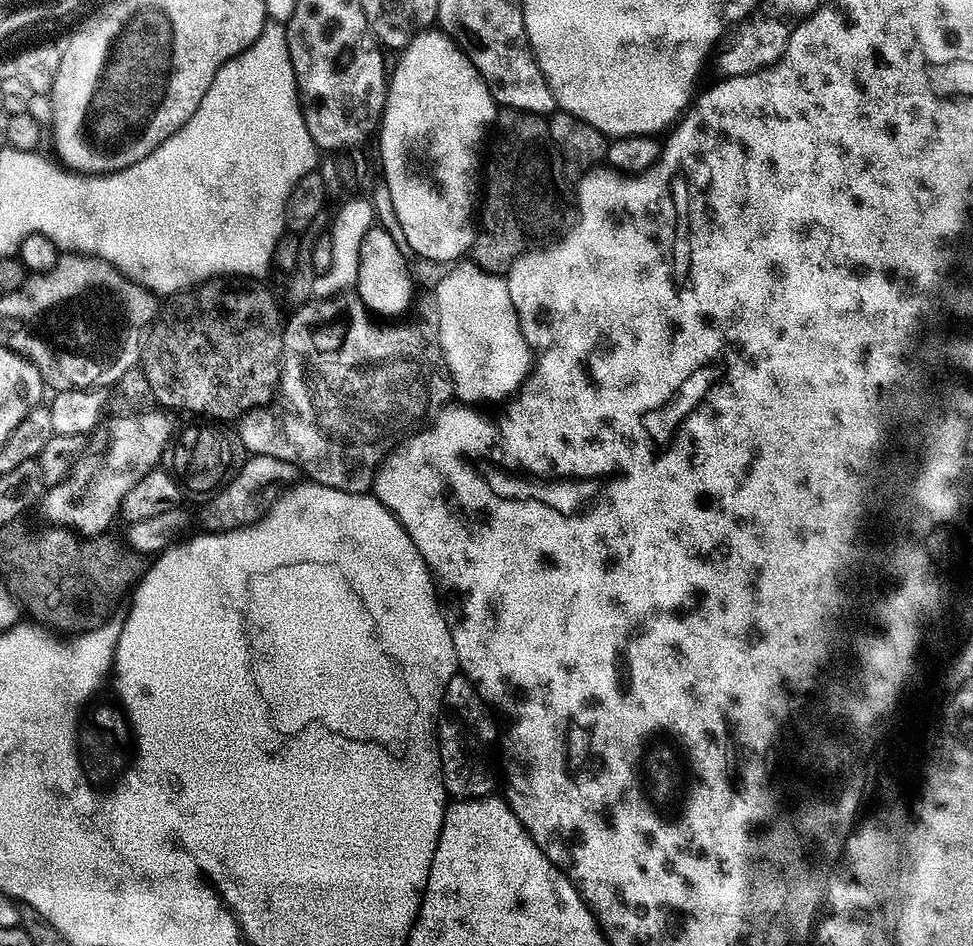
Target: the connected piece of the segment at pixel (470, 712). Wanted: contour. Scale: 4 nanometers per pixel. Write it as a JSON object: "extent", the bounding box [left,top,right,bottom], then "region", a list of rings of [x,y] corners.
{"extent":[438,674,494,798],"region":[[[457,674],[446,682],[444,699],[438,713],[438,747],[440,750],[440,777],[444,780],[444,791],[452,798],[487,796],[492,788],[492,756],[494,760],[494,740],[492,744],[492,720],[488,717],[489,705],[476,693],[476,687],[463,676]]]}

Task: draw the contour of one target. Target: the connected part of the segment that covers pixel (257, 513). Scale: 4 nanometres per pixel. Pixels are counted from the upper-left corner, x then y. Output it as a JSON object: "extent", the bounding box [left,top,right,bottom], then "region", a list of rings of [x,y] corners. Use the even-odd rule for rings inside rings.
{"extent":[200,455,298,533],"region":[[[249,455],[241,463],[240,473],[233,476],[200,512],[200,524],[205,533],[232,532],[245,524],[254,524],[271,508],[277,496],[297,479],[298,470],[282,458]],[[296,476],[296,477],[295,477]]]}

